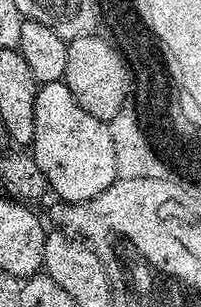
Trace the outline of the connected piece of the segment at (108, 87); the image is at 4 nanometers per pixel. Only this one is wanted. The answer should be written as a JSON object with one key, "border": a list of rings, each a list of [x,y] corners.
{"border":[[[95,32],[67,41],[68,68],[64,81],[84,112],[109,124],[118,112],[127,109],[131,101],[132,73],[118,46],[109,37],[101,38],[100,35],[101,33]]]}

